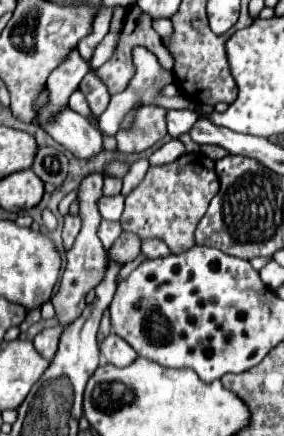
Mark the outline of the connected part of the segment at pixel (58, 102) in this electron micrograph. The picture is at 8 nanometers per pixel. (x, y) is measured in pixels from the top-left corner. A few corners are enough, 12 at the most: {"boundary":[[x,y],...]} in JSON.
{"boundary":[[72,52],[48,78],[42,120],[68,106],[88,64]]}

